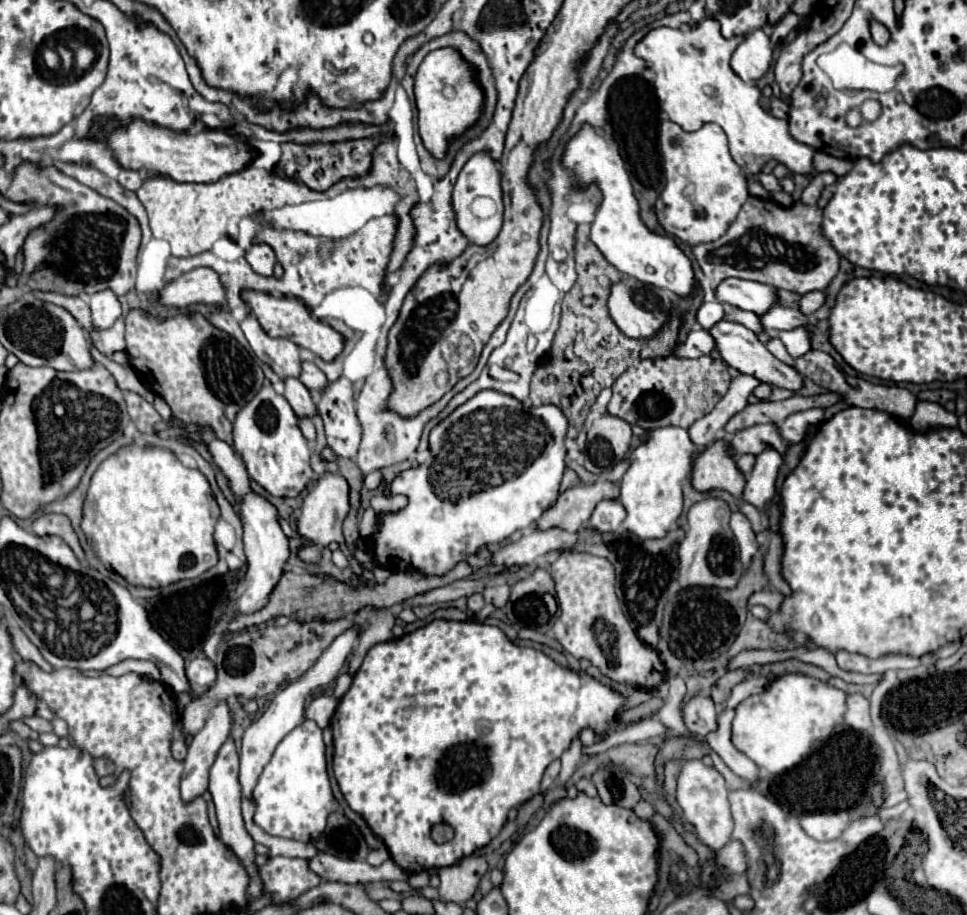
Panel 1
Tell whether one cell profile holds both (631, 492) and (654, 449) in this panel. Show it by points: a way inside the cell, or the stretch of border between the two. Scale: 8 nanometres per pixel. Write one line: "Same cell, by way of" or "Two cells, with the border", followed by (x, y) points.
Same cell, by way of (644, 471)

